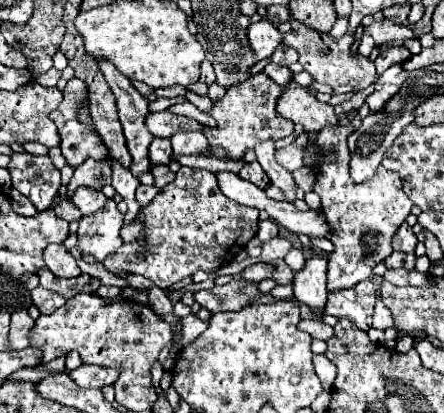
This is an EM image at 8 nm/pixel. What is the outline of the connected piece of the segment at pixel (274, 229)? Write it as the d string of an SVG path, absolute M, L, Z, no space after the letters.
M264 219L264 221L260 221L260 231L258 231L256 237L258 237L260 241L270 241L270 239L278 237L278 233L280 233L280 227L276 225L276 221Z

